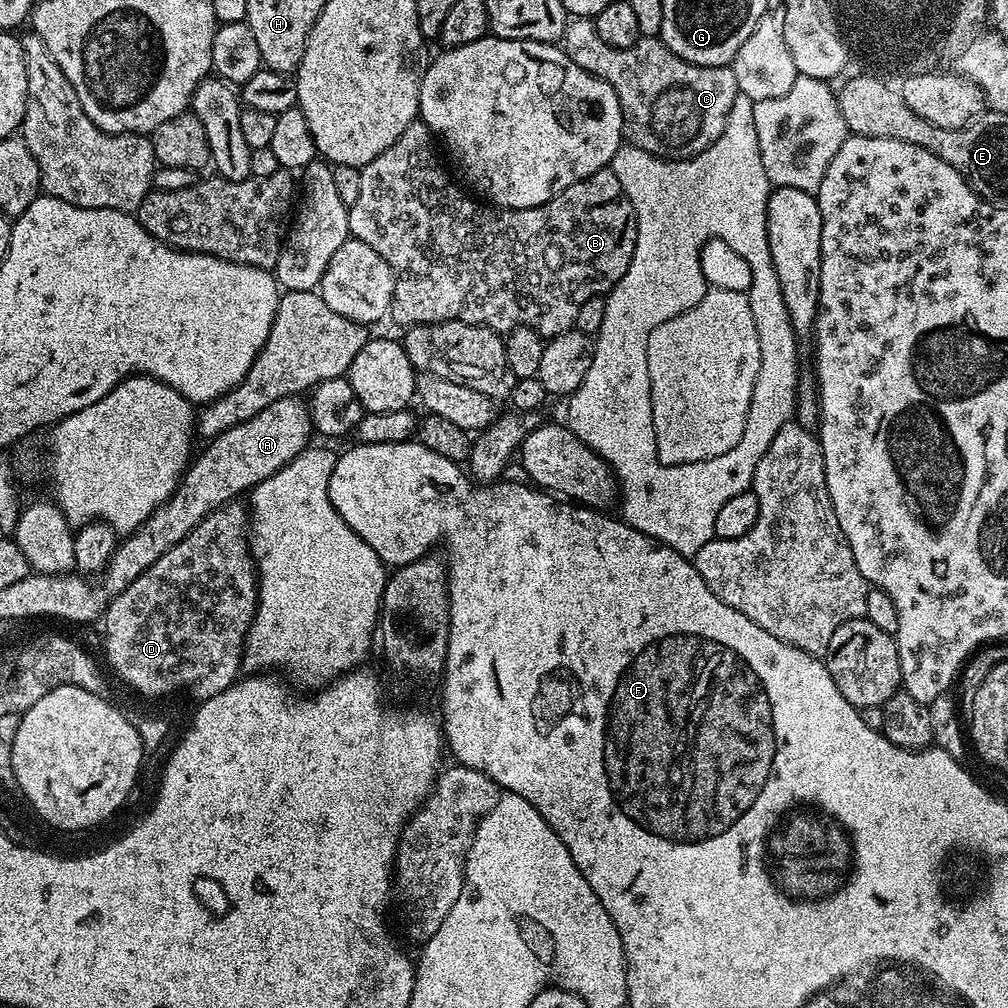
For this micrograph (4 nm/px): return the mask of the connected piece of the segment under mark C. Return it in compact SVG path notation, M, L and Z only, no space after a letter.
M592 18L569 19L562 47L575 64L582 66L582 70L614 86L614 94L618 94L618 102L622 106L627 143L663 160L689 160L691 156L702 154L702 150L714 143L718 134L722 134L730 106L734 106L734 98L740 92L731 67L715 68L686 62L675 56L659 38L641 38L629 48L615 48L610 46L610 42L602 42L602 34L598 34L596 21Z

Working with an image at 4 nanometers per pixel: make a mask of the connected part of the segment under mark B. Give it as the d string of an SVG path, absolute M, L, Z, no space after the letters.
M419 118L413 120L410 126L406 126L406 130L402 130L402 134L398 138L398 142L394 142L394 146L390 146L385 152L378 154L378 158L374 158L374 162L370 162L365 168L360 169L362 186L358 189L358 198L348 209L349 233L355 239L366 242L366 246L378 250L378 254L382 254L382 258L386 258L386 262L394 274L391 319L396 319L398 323L404 324L403 326L457 320L467 324L482 324L485 328L490 328L493 332L501 334L513 332L515 328L532 328L538 335L545 338L573 331L578 318L578 309L589 298L607 297L608 293L612 291L612 287L622 278L622 274L626 274L626 270L630 266L630 258L634 254L636 211L630 198L622 190L622 182L618 182L618 174L614 174L611 167L598 170L594 174L590 174L588 180L574 182L574 186L562 190L562 194L550 198L550 202L546 202L542 206L498 208L473 198L459 183L456 185L448 177L448 172L444 169L444 164L440 161L436 148L438 149L438 144L434 139L434 133L425 126L423 120Z

